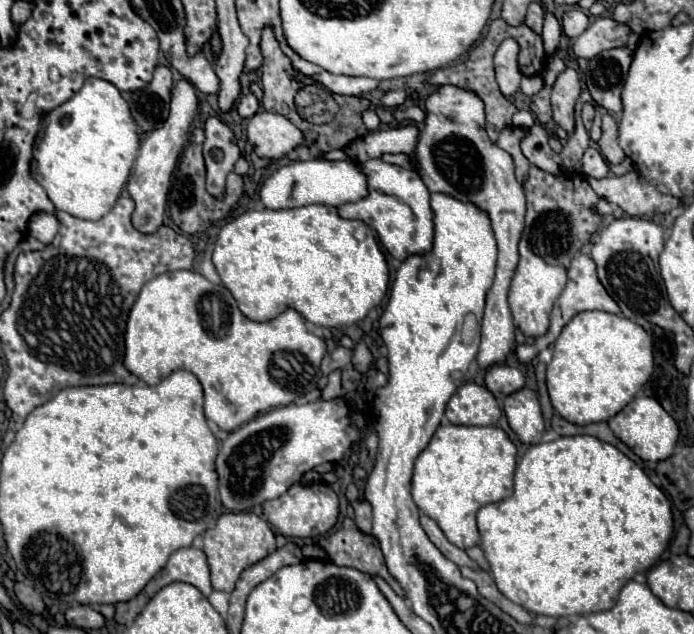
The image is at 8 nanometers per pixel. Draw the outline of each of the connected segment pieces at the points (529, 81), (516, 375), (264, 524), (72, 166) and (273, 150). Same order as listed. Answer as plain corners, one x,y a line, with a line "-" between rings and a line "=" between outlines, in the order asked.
524,77
520,89
522,89
526,95
536,95
542,87
544,87
542,77
=
498,363
498,365
492,365
486,371
484,383
486,383
486,389
498,401
502,401
506,395
510,395
510,393
514,393
514,391
524,387
524,375
516,367
508,367
508,365
=
226,513
218,519
218,523
204,533
204,553
208,557
210,573
212,573
212,587
218,591
230,593
240,577
240,573
274,553
276,549
276,535
268,521
254,513
=
90,77
72,99
46,113
44,137
34,151
36,179
58,211
96,221
112,209
124,189
138,147
138,127
120,91
=
268,111
256,113
250,119
246,135
256,155
268,159
280,159
304,141
300,129
296,129
286,117

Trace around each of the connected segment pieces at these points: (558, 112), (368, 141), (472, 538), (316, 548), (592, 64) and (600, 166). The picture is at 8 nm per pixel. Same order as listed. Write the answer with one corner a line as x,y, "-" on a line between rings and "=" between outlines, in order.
566,69
558,75
554,87
552,87
552,111
554,121
566,131
574,133
576,121
574,121
574,105
580,95
580,81
574,69
=
412,123
402,125
402,127
378,129
378,131
366,133
358,141
350,143
344,151
348,153
348,157
352,161
358,159
358,163
380,157
382,153
404,153
410,157
410,161
414,163
414,167
418,171
418,157
414,157
414,145
418,143
418,135
420,135
420,131
=
444,423
414,463
412,497
418,509
438,523
450,543
466,549
480,539
476,511
486,503
498,503
510,497
514,467
516,447
504,429
=
308,543
302,547
302,555
304,559
324,559
326,551
318,543
=
626,47
610,49
584,63
584,83
600,107
618,115
622,111
620,93
626,81
628,67
632,63
632,51
=
588,149
582,159
582,173
586,177
606,177
608,175
608,163
598,153
598,149

